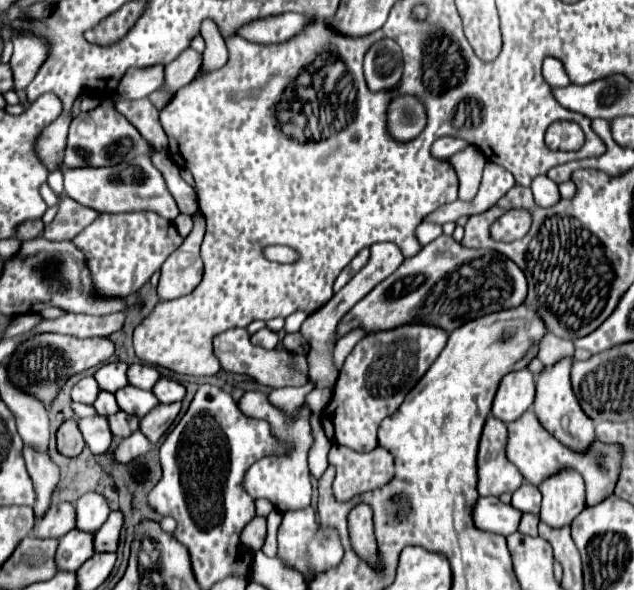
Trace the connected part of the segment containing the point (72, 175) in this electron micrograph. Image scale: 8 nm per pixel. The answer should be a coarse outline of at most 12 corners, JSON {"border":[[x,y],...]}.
{"border":[[149,153],[63,167],[67,197],[99,213],[179,215]]}

